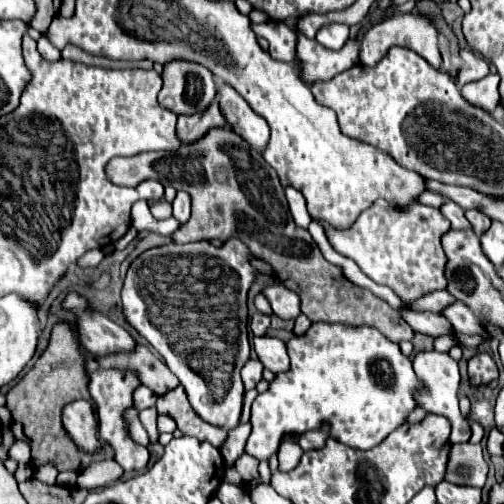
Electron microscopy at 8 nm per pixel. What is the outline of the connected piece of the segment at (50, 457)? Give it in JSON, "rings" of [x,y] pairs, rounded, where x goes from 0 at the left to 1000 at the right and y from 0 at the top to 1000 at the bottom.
{"rings":[[[113,641],[101,657],[101,673],[93,692],[81,700],[69,728],[14,780],[14,808],[22,827],[46,827],[46,863],[62,883],[62,923],[77,931],[89,919],[109,919],[113,935],[165,935],[188,911],[220,911],[224,899],[216,883],[204,891],[200,903],[169,903],[133,871],[125,843],[121,843],[121,812],[149,796],[149,792],[177,792],[173,776],[173,748],[165,736],[165,692],[153,681],[149,657],[137,645]]]}

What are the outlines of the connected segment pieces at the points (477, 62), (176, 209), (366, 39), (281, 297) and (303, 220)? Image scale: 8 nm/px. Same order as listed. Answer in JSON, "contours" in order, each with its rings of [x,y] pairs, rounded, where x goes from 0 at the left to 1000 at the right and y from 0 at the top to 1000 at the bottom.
{"contours":[[[[915,101],[911,109],[919,117],[919,129],[911,133],[911,145],[907,145],[907,169],[923,169],[931,161],[958,157],[970,145],[966,141],[966,121],[958,113],[950,113],[946,105]]],[[[351,379],[351,391],[343,399],[343,431],[355,438],[355,442],[367,442],[379,427],[379,395],[371,383],[363,379]]],[[[800,26],[800,30],[780,30],[748,50],[740,50],[720,73],[716,73],[716,125],[744,133],[744,125],[752,125],[760,117],[760,109],[768,109],[772,93],[780,89],[800,89],[812,93],[815,101],[831,105],[839,117],[847,117],[859,133],[875,129],[875,109],[871,109],[871,93],[867,93],[867,58],[831,26]]],[[[538,565],[538,569],[522,573],[518,581],[534,593],[534,601],[542,609],[542,621],[550,629],[558,629],[558,633],[585,633],[597,621],[593,589],[577,573],[569,573],[562,565]]],[[[569,371],[565,383],[569,383],[569,403],[573,403],[573,419],[577,419],[577,427],[581,427],[585,446],[609,454],[613,442],[617,442],[617,427],[609,423],[601,387],[597,387],[589,375],[577,375],[577,371]]]]}

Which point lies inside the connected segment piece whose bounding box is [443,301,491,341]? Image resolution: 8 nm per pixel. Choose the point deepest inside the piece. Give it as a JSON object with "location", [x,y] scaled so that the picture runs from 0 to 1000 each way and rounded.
{"location":[917,631]}

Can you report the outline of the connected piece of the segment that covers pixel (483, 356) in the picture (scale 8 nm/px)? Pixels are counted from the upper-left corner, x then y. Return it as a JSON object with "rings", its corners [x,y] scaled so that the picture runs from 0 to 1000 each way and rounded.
{"rings":[[[942,700],[931,712],[931,748],[938,764],[966,764],[988,752],[990,734],[978,710],[966,700]]]}

